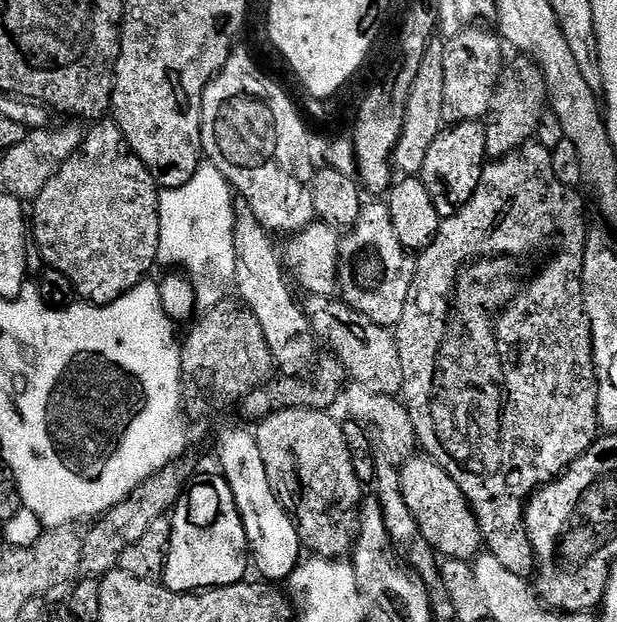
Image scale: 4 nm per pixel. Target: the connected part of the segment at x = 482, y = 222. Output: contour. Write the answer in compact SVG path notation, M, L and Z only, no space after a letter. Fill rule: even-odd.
M538 142L522 144L509 155L492 159L484 164L481 182L473 198L469 198L467 205L457 214L446 217L440 223L438 238L428 248L423 249L418 257L409 298L405 302L405 314L401 314L401 322L394 329L403 371L401 399L413 418L416 439L422 438L425 432L439 434L445 446L475 472L493 472L499 466L501 482L487 482L487 486L481 488L481 492L471 492L473 496L467 501L475 511L486 551L495 556L497 562L505 566L505 570L524 578L534 577L537 572L535 551L531 540L527 537L525 502L530 500L543 485L558 480L577 457L590 450L601 432L599 380L595 376L591 327L585 310L581 282L583 251L587 241L589 221L583 213L583 200L579 194L576 189L566 188L564 184L557 182L557 174L553 174L551 150Z

